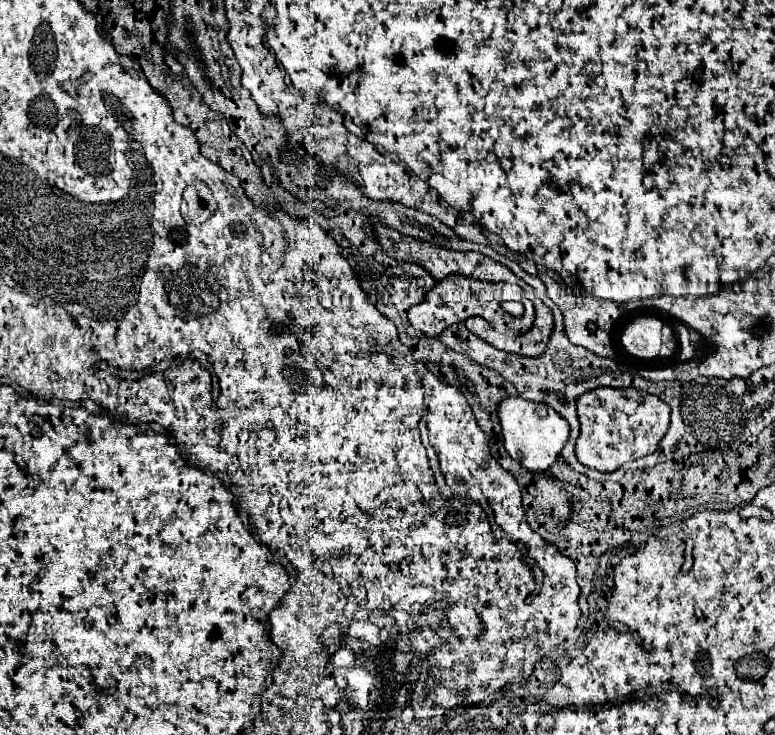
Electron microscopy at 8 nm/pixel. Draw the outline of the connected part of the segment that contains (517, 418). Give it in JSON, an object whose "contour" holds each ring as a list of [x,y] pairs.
{"contour":[[[504,397],[498,405],[498,419],[508,455],[534,473],[546,471],[558,459],[564,443],[568,441],[568,421],[544,403],[532,403],[522,397]]]}

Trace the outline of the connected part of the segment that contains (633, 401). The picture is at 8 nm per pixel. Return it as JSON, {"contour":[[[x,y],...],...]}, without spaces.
{"contour":[[[608,386],[586,391],[576,399],[576,405],[580,419],[576,459],[582,465],[594,467],[598,471],[616,471],[626,461],[654,453],[670,423],[670,407],[664,401],[632,387],[627,388],[627,395],[624,395],[624,389]]]}

